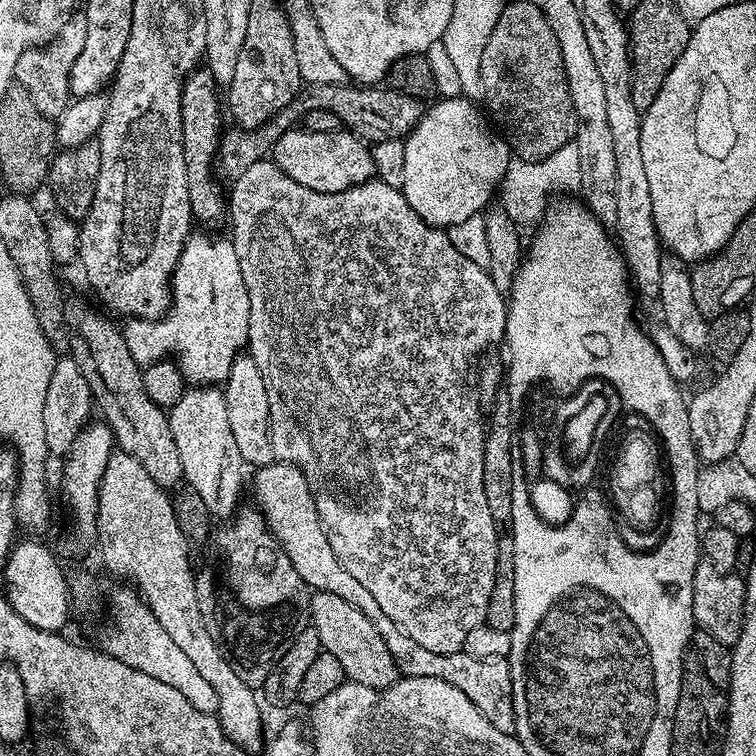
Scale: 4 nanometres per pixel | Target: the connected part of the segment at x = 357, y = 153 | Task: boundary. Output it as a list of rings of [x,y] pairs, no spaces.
[[[294,126],[270,149],[271,159],[294,182],[302,182],[310,190],[319,192],[341,192],[347,188],[353,188],[356,184],[364,184],[367,180],[376,176],[376,166],[372,157],[371,147],[354,132],[341,130],[339,132],[310,132],[303,127]]]

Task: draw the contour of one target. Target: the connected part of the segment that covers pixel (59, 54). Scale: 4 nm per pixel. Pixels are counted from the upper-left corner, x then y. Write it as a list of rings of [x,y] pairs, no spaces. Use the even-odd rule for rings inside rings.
[[[82,12],[73,13],[61,28],[61,34],[41,50],[29,50],[18,58],[15,67],[15,81],[19,87],[25,88],[30,94],[34,106],[41,114],[51,120],[59,119],[71,99],[69,90],[70,70],[74,61],[82,52],[83,43],[86,42],[86,18]]]

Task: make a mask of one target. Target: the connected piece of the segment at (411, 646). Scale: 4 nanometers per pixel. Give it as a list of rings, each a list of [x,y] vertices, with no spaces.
[[[273,462],[264,468],[255,469],[254,475],[256,481],[253,484],[251,481],[250,488],[251,491],[252,488],[256,491],[255,507],[266,518],[273,534],[279,538],[288,557],[294,562],[294,568],[298,570],[298,574],[302,574],[309,588],[338,594],[338,598],[346,598],[346,602],[358,606],[358,610],[362,610],[362,614],[366,614],[366,618],[374,622],[378,634],[382,634],[386,648],[390,650],[404,676],[442,678],[442,682],[450,682],[450,686],[462,690],[462,694],[466,694],[466,698],[470,698],[470,702],[474,702],[474,706],[482,710],[490,726],[502,730],[502,734],[515,733],[514,686],[507,659],[474,658],[462,650],[454,654],[434,654],[426,650],[426,646],[414,642],[410,634],[406,634],[398,625],[390,622],[390,618],[386,618],[386,613],[382,606],[378,606],[374,594],[370,594],[370,590],[366,590],[366,586],[362,586],[362,582],[358,582],[358,578],[354,578],[354,574],[350,574],[350,570],[346,570],[346,566],[342,566],[342,562],[334,554],[328,541],[328,532],[316,509],[316,499],[312,497],[312,487],[304,477],[303,470],[296,464]]]

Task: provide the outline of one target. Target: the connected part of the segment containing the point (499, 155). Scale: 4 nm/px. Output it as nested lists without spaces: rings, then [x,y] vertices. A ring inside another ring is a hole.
[[[444,98],[425,111],[417,126],[404,140],[404,178],[402,191],[406,202],[427,224],[447,230],[450,225],[479,216],[489,207],[488,199],[497,195],[508,169],[510,149],[507,140],[490,123],[473,101],[465,98]]]

